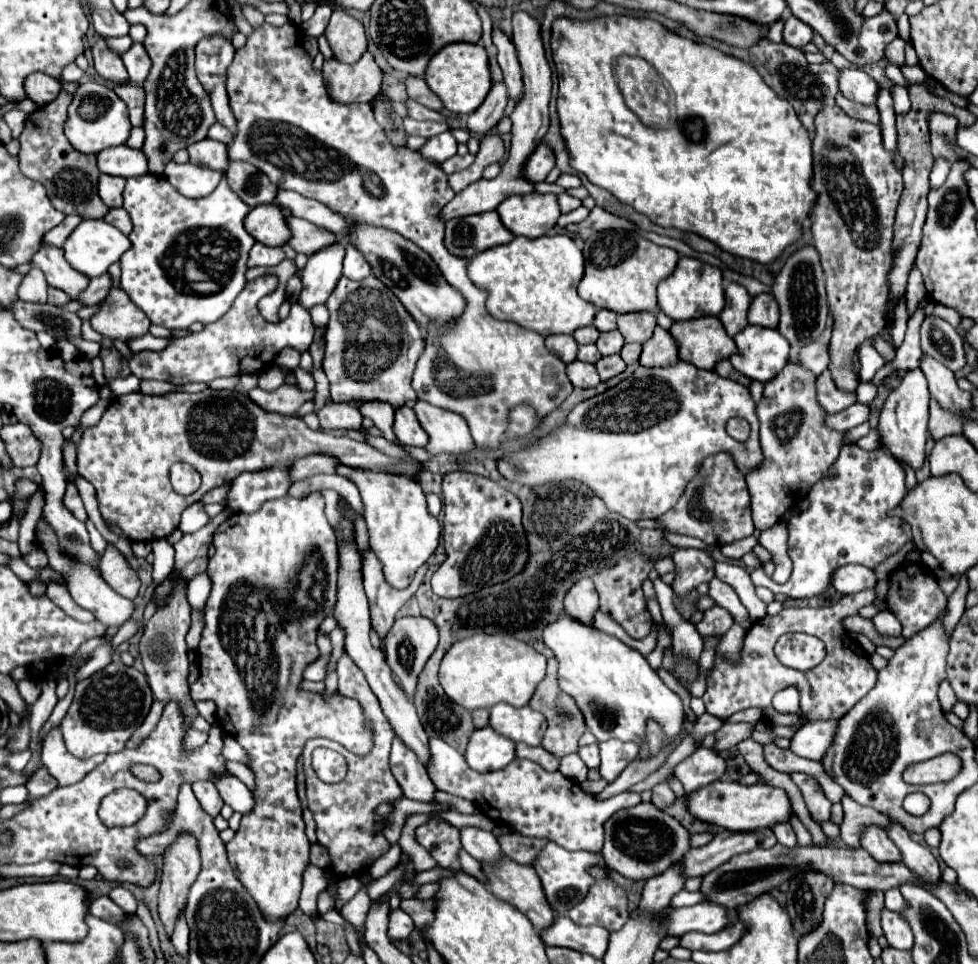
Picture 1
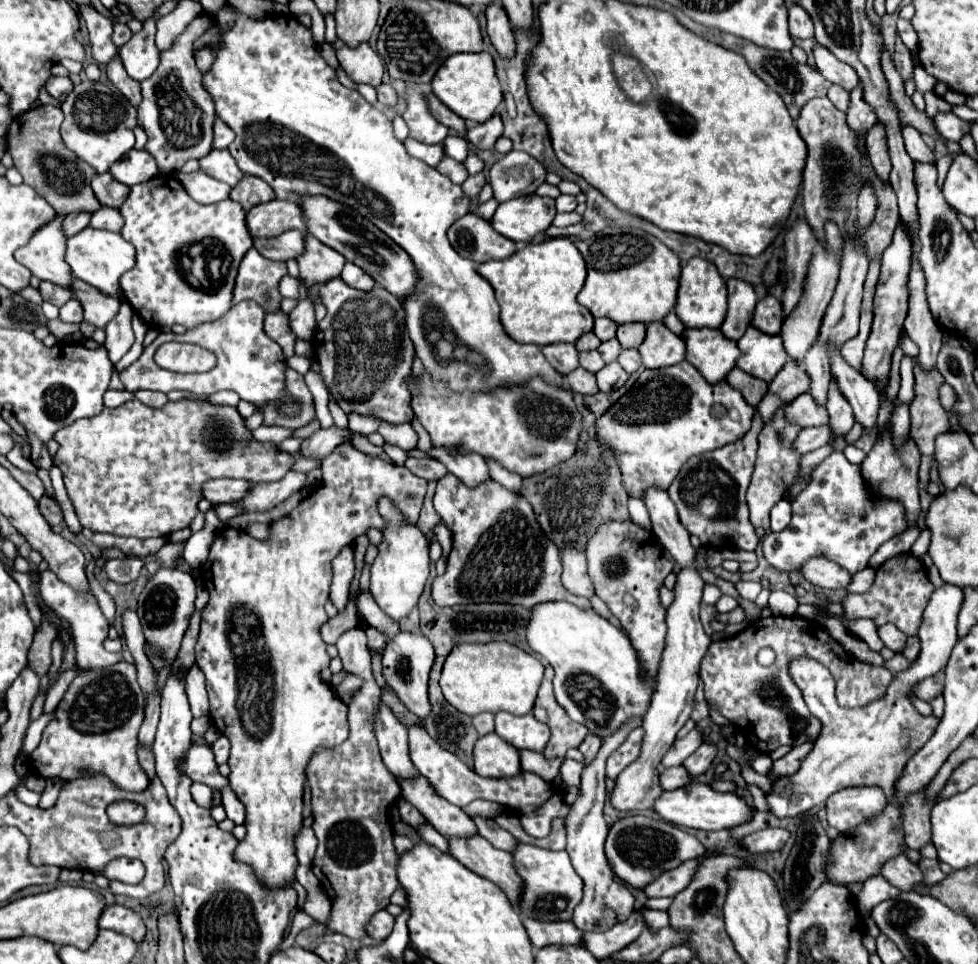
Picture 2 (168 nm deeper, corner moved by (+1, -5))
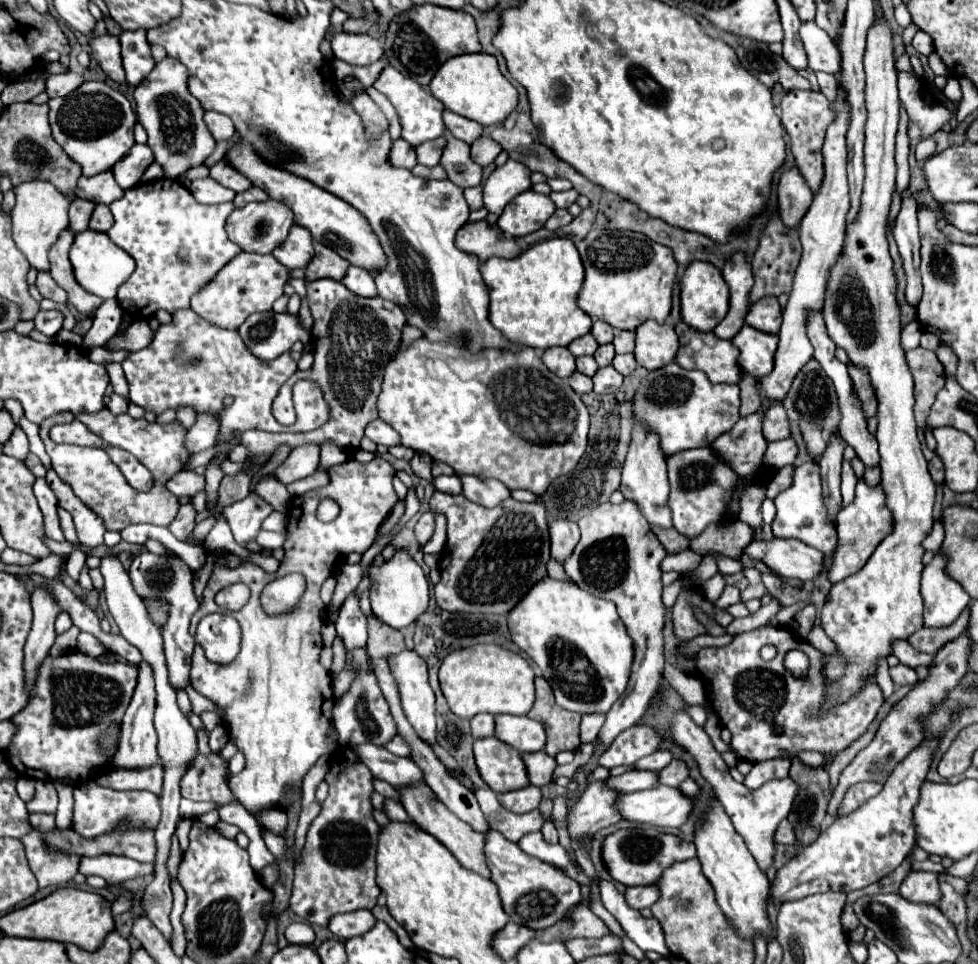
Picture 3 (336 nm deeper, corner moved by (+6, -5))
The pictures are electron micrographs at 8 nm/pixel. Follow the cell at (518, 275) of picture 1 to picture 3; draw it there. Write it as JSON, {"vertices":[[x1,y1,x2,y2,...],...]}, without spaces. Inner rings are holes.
{"vertices":[[550,238,530,246,516,258,488,258,480,264,482,278,490,288,490,322,514,344,530,348,568,346,572,340,584,336,592,328,592,320,576,306,576,294,584,282,584,266,580,254,570,238]]}

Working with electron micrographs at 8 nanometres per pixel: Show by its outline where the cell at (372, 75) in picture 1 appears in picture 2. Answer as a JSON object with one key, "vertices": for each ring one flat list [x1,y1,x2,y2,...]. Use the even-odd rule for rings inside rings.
{"vertices":[[367,42,359,44,357,48,345,46,337,50,337,60,341,68,345,68,345,72,353,78,355,84,359,82,365,82,371,86,381,84,385,66,383,66,381,56]]}

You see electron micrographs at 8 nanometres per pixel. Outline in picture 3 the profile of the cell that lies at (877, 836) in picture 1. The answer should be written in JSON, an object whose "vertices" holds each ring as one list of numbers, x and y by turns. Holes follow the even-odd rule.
{"vertices":[[910,870,908,876,900,884,900,894,910,902,926,902,938,904,940,890,938,890,938,874,934,872,916,872]]}

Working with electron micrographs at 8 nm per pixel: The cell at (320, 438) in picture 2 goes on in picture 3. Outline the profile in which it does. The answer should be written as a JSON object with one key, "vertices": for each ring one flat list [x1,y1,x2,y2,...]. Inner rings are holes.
{"vertices":[[302,444,302,446,296,446,290,452,290,456,274,470,274,474,284,484,294,482,298,478,306,478,306,476,310,476,310,474,316,472,318,458,320,458,318,444]]}

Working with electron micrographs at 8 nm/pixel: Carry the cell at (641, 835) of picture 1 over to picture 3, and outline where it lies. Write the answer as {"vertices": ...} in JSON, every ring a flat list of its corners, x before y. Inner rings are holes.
{"vertices":[[654,826,646,828,622,828,606,836,602,844,602,860,616,882,624,886,648,886,662,876,662,872,680,860,690,860,696,856,696,846,674,834,660,832]]}

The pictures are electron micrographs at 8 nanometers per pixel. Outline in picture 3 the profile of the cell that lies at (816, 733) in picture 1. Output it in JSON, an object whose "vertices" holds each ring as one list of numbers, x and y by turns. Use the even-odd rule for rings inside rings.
{"vertices":[[774,758,774,760,762,760,754,764,752,772,744,780,748,788,760,788,766,780,772,778,784,778,790,770,790,760,788,758]]}

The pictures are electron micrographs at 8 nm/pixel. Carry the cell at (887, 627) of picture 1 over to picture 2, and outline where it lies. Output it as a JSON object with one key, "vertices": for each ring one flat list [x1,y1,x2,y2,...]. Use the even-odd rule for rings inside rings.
{"vertices":[[885,624,879,628,879,638,885,642,885,646,889,650,893,650,895,654,901,652,901,648,905,646,907,642,907,636,903,632,899,632,897,628,893,628,893,624]]}

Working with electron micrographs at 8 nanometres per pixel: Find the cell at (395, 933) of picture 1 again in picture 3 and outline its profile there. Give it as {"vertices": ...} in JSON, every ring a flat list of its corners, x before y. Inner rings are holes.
{"vertices":[[356,910,356,912,350,912,350,914,334,916,334,920,330,920,328,928,336,936,348,940,348,938,354,938,354,936,360,936,360,934,372,930,374,924,376,924,376,918,370,910]]}

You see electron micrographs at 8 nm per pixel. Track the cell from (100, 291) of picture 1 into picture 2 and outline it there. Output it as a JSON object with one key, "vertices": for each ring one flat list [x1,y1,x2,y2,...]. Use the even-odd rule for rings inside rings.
{"vertices":[[71,298,65,306,59,308,59,320,61,322,69,322,69,324,79,324,83,320,81,304,75,298]]}

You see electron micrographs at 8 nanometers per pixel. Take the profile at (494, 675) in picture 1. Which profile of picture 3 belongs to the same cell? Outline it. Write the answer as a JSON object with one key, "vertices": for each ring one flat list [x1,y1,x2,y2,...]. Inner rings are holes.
{"vertices":[[476,644,452,650,440,666,440,688,450,710,460,718,472,718,480,712,524,716,534,702,534,670,516,652,496,644]]}

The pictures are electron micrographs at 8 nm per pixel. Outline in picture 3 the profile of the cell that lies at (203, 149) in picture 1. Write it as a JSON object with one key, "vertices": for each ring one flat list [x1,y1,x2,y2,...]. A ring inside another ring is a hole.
{"vertices":[[222,158,210,166,210,178,214,178,218,184,222,184,226,188,232,188,234,192,242,192,252,186,250,180,242,172,236,172,226,158]]}

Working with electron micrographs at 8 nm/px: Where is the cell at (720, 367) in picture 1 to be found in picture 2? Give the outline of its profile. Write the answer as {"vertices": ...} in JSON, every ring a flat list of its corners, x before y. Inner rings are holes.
{"vertices":[[735,368,735,370,727,376,727,382,729,382,733,388,737,388,737,390,743,394,745,402,751,404,751,406,757,406,757,404,761,402,761,398,763,398,765,392,767,392,767,386,769,386,767,382,763,382,763,380,751,376,751,374,747,374,747,372,739,370,739,368]]}

